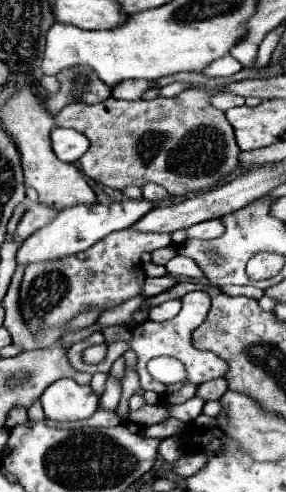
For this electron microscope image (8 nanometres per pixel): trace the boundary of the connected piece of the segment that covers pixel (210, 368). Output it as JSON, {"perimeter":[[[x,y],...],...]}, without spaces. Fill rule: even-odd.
{"perimeter":[[[188,293],[188,295],[182,297],[182,309],[180,309],[180,313],[178,313],[174,319],[164,321],[164,323],[144,321],[144,323],[136,325],[136,327],[132,329],[132,339],[130,339],[130,341],[106,343],[106,339],[104,339],[102,333],[92,333],[88,339],[84,339],[84,341],[80,341],[80,343],[74,343],[74,345],[70,347],[70,351],[68,351],[68,361],[70,361],[70,365],[72,365],[76,371],[82,371],[82,373],[92,373],[92,375],[94,375],[94,373],[108,373],[110,367],[112,367],[112,363],[114,363],[118,357],[122,357],[128,349],[132,349],[132,351],[138,355],[138,375],[140,375],[140,385],[142,385],[142,389],[144,389],[144,391],[156,391],[158,395],[168,395],[170,391],[180,389],[184,383],[164,385],[164,383],[152,379],[150,373],[148,373],[148,369],[146,369],[146,363],[148,363],[152,357],[162,357],[162,355],[166,355],[166,357],[174,357],[174,359],[178,359],[178,361],[184,363],[184,367],[186,367],[186,381],[188,381],[188,383],[200,385],[200,383],[204,383],[204,381],[208,381],[208,379],[222,377],[224,371],[228,369],[226,363],[224,363],[220,357],[216,357],[214,353],[208,353],[208,351],[200,351],[200,349],[196,349],[196,347],[190,343],[192,331],[204,321],[204,317],[208,315],[208,311],[210,311],[210,297],[208,297],[206,293]],[[98,343],[106,343],[106,345],[108,345],[108,355],[106,355],[106,359],[104,359],[100,365],[86,365],[86,363],[82,363],[82,359],[80,359],[82,349],[86,349],[86,347],[90,347],[90,345],[98,345]],[[198,371],[204,373],[204,375],[188,375],[188,373],[198,373]]]}

